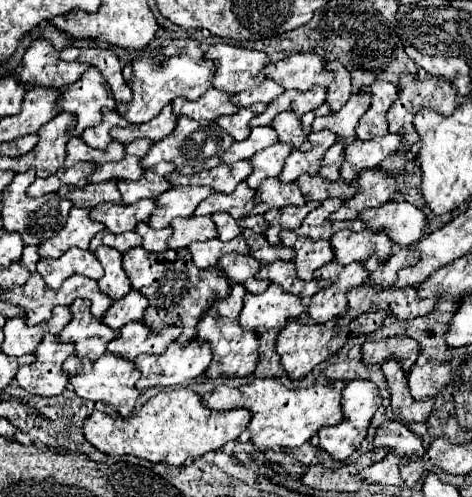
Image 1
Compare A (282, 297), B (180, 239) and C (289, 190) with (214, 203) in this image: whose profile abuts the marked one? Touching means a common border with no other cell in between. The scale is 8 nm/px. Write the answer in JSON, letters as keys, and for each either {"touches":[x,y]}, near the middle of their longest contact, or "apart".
{"A":"apart","B":{"touches":[201,215]},"C":{"touches":[253,201]}}

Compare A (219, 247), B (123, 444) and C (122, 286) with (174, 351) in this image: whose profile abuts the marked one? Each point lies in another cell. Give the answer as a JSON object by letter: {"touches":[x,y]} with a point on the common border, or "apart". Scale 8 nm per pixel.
{"A":"apart","B":{"touches":[168,386]},"C":"apart"}

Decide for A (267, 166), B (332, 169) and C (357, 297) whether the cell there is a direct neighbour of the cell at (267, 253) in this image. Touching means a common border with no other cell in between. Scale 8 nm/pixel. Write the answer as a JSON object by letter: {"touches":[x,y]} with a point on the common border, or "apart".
{"A":"apart","B":"apart","C":"apart"}

